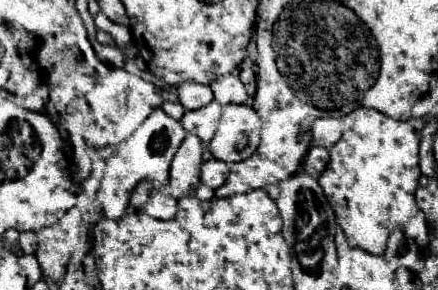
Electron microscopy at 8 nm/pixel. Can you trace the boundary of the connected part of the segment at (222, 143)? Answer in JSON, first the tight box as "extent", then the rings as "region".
{"extent":[208,104,262,162],"region":[[[224,104],[208,150],[218,160],[240,162],[258,150],[260,130],[262,118],[254,108],[246,104]]]}

